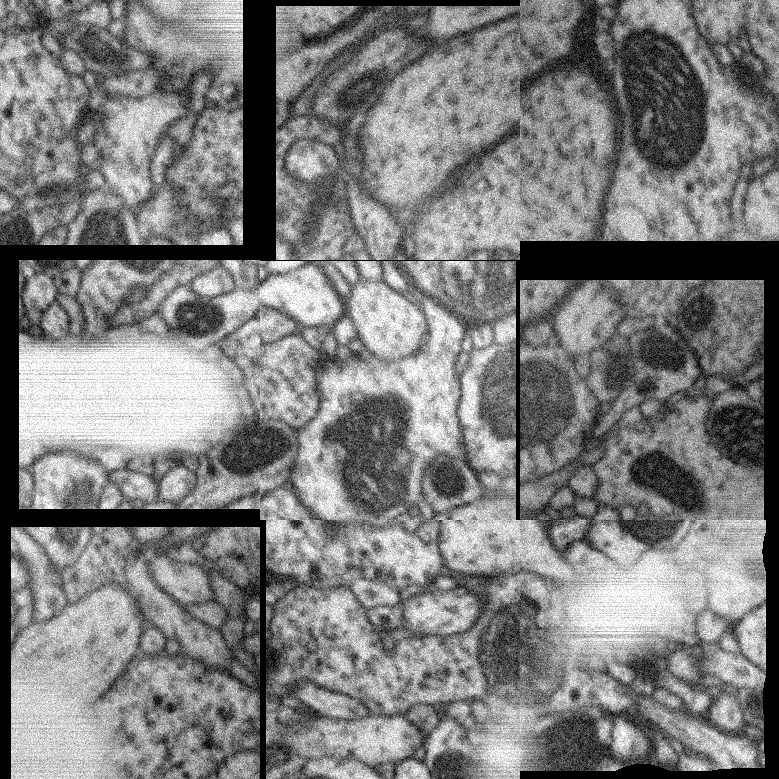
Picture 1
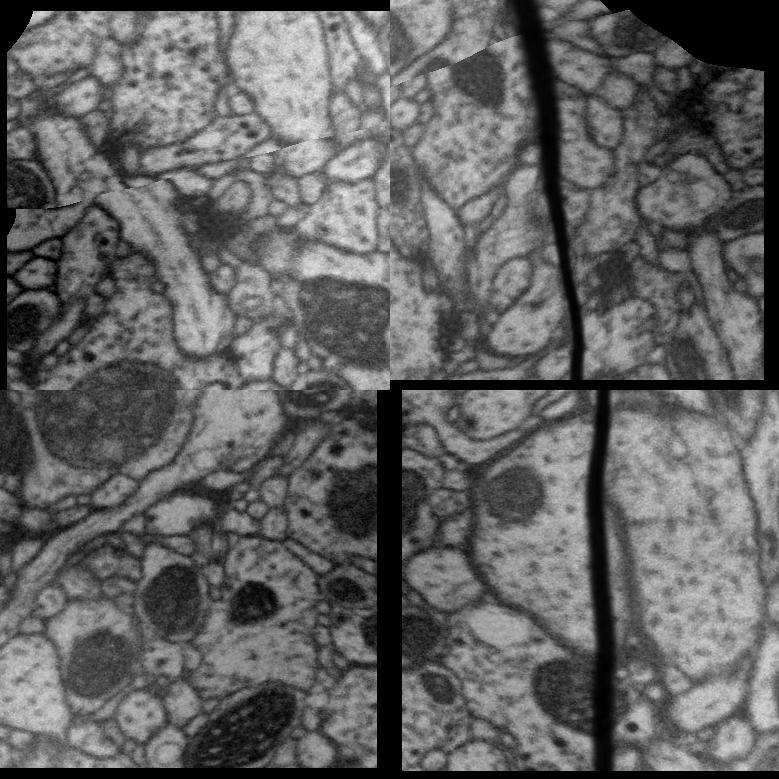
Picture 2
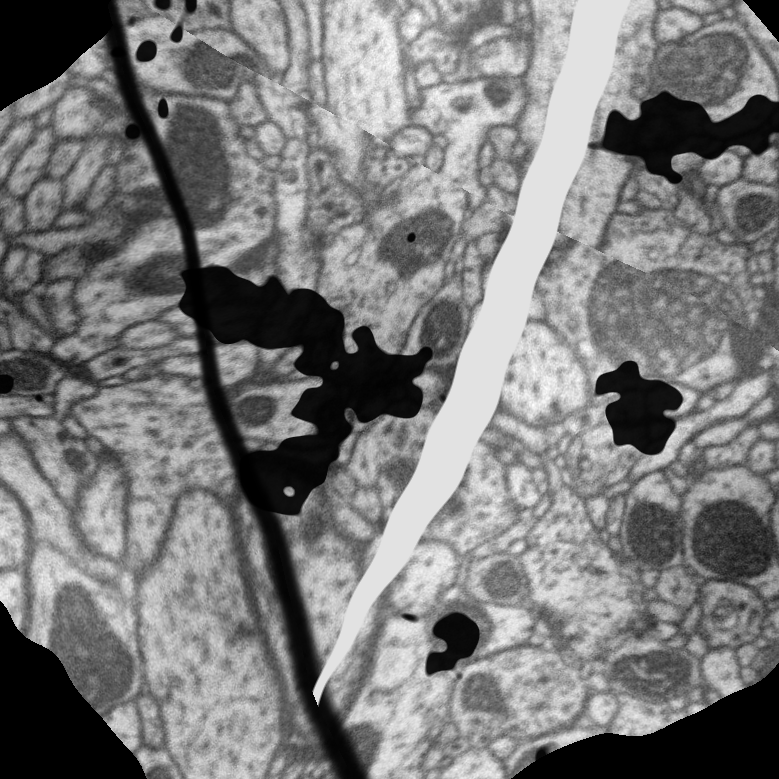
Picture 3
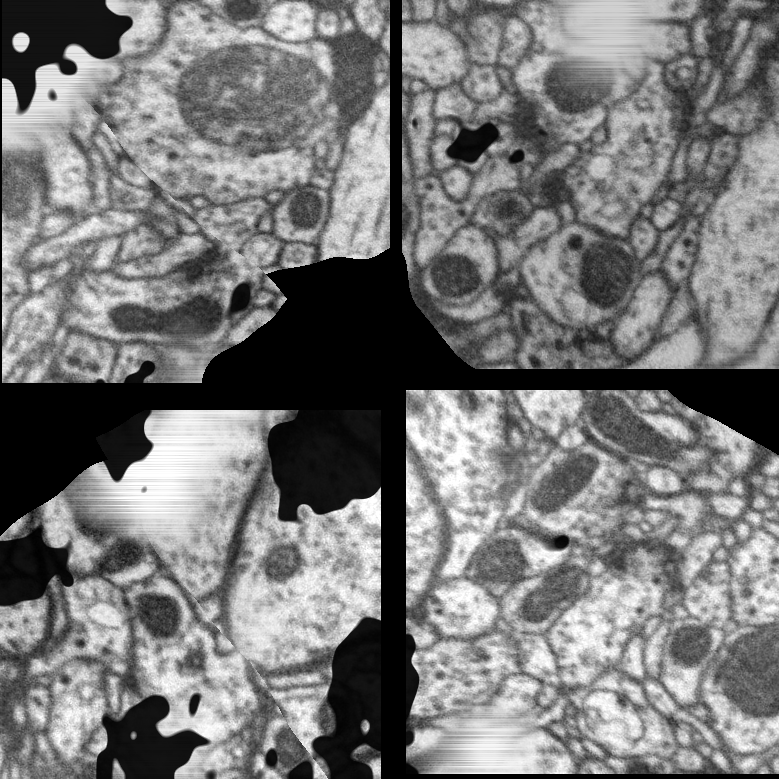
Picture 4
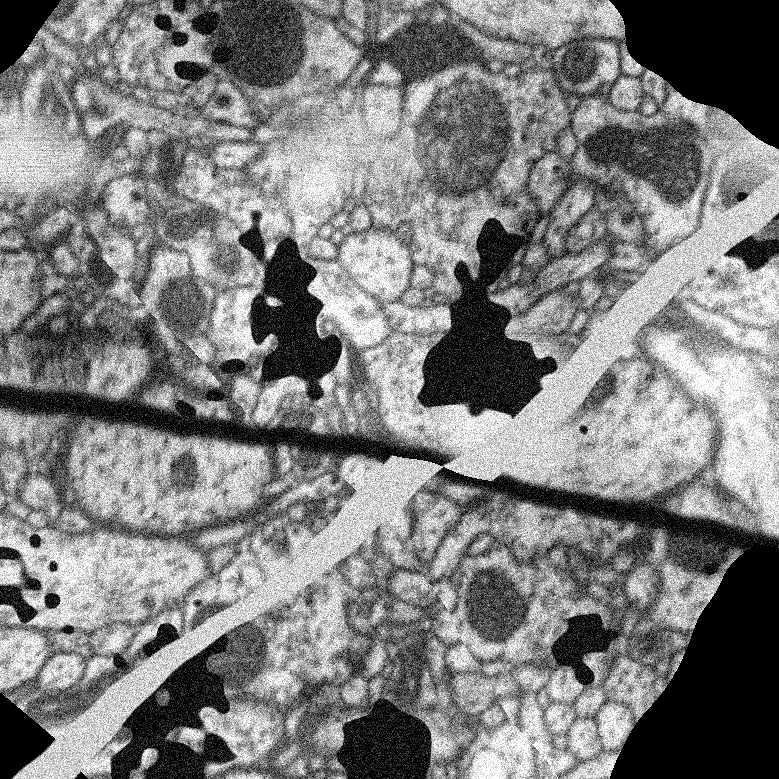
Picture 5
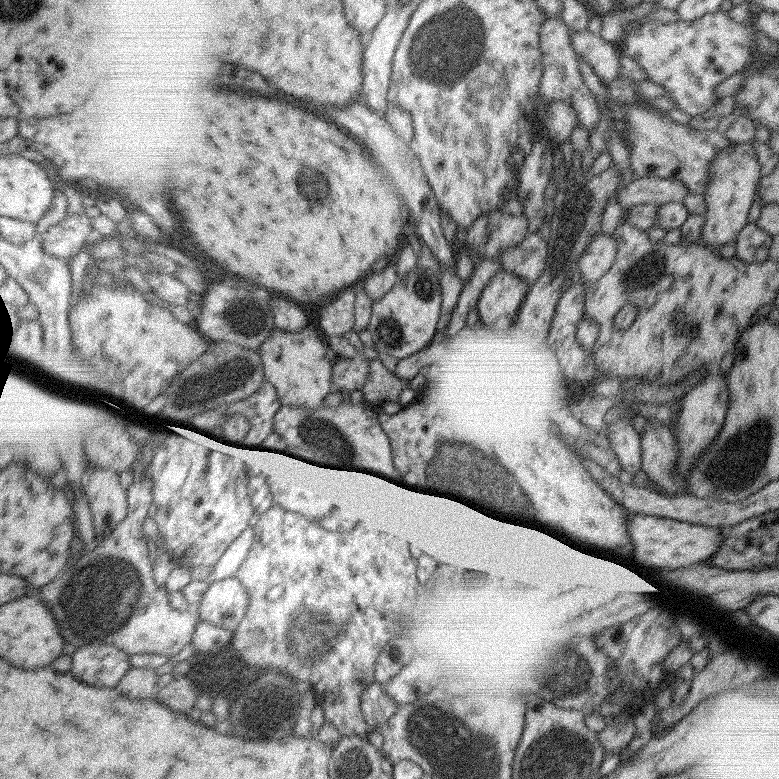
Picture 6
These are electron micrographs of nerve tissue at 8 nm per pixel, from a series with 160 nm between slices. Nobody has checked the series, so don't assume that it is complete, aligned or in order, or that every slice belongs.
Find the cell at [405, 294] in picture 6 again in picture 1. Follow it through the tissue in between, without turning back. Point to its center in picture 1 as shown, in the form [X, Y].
[391, 328]

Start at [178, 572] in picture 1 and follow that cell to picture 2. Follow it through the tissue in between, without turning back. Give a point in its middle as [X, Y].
[307, 153]

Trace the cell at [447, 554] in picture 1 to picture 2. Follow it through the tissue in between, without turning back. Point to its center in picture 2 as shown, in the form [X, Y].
[235, 422]

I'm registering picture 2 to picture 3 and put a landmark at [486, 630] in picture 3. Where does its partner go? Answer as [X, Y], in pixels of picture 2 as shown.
[406, 627]

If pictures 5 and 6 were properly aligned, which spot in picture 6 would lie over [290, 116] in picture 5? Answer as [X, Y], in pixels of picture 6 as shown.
[156, 551]

